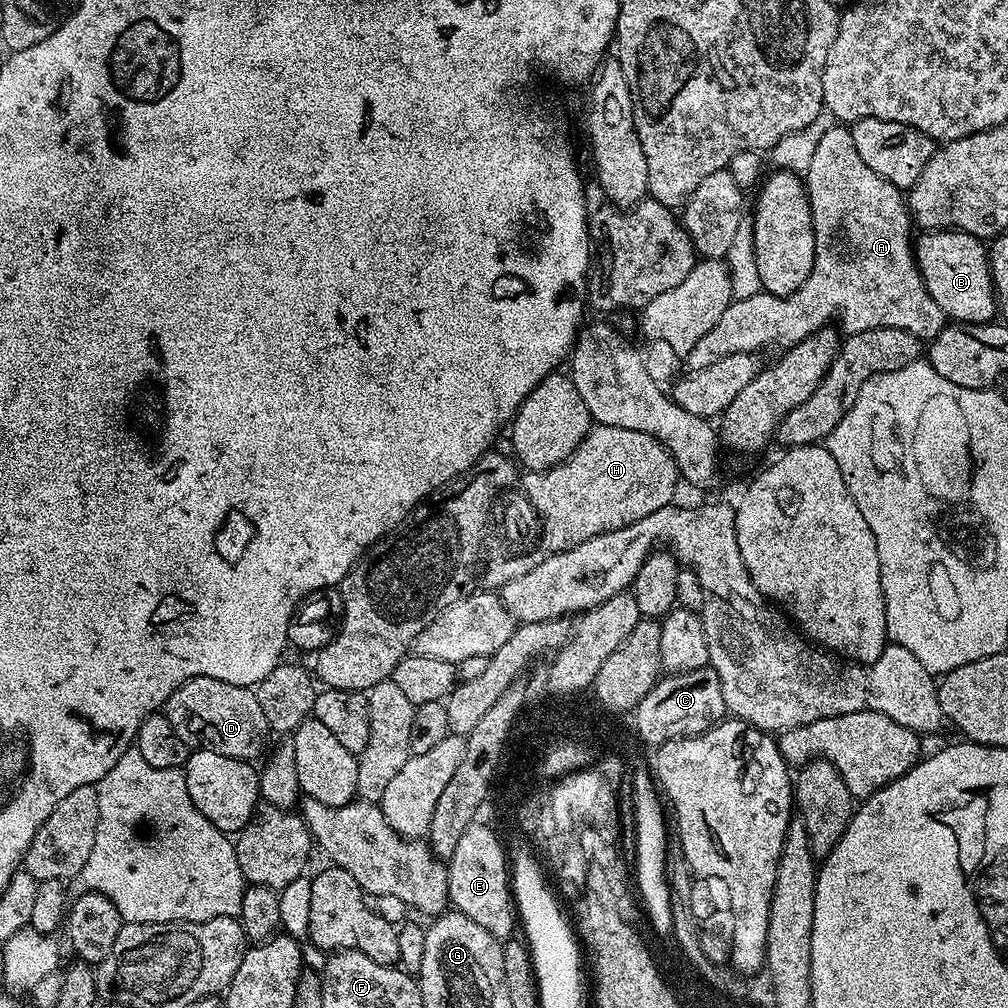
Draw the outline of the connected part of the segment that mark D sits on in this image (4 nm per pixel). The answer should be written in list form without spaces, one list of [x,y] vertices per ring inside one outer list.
[[[199,676],[185,680],[174,694],[170,694],[162,712],[168,717],[170,726],[174,726],[174,734],[192,750],[209,748],[230,758],[252,762],[260,751],[265,751],[264,743],[270,737],[266,714],[262,714],[262,706],[258,706],[255,691],[230,682],[218,682],[218,678]]]

